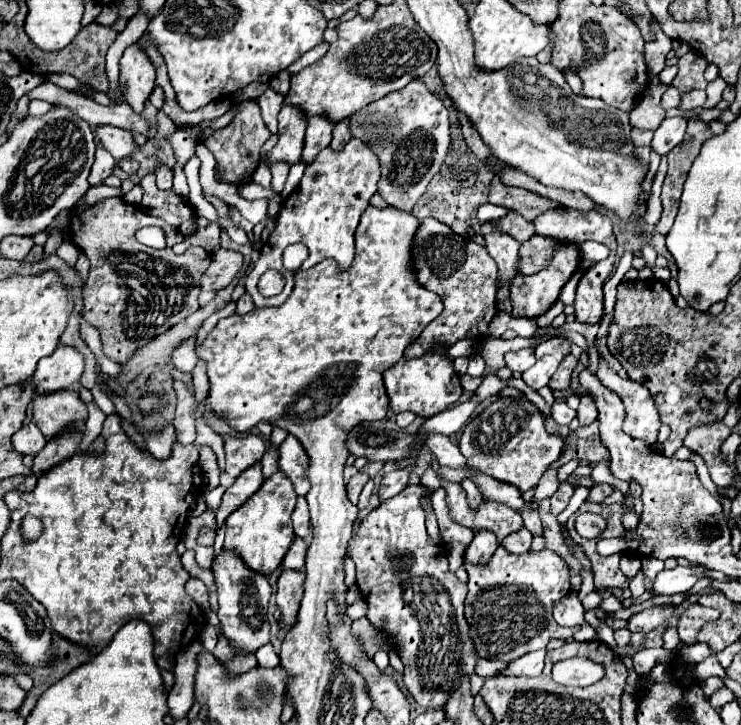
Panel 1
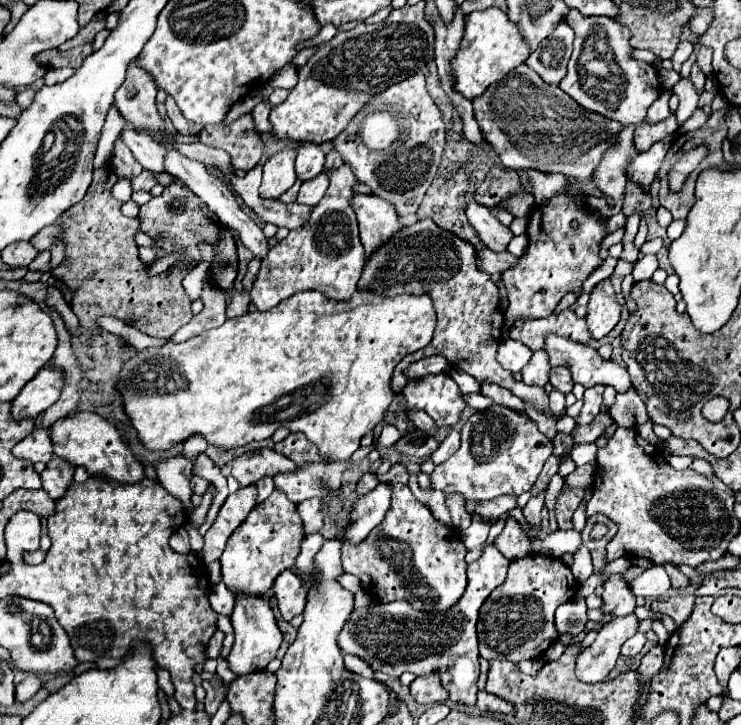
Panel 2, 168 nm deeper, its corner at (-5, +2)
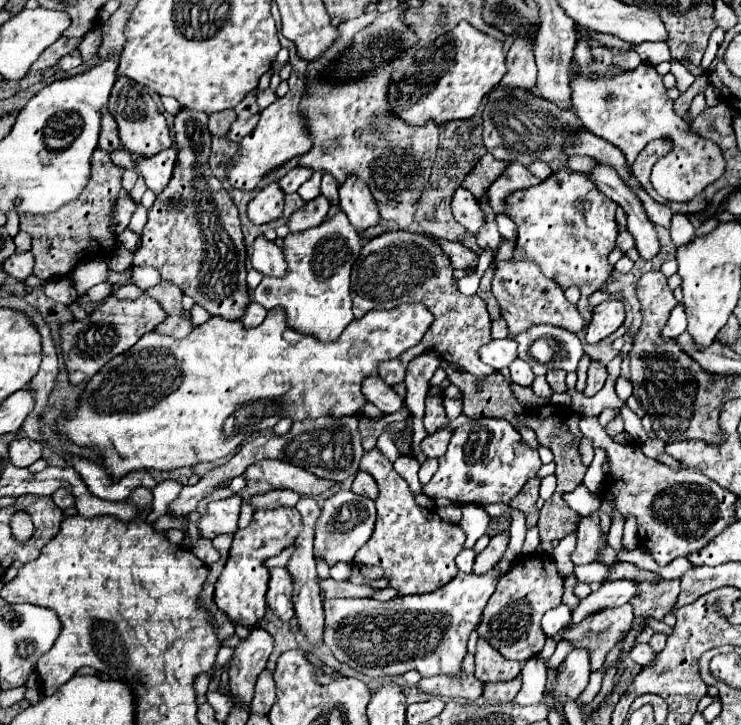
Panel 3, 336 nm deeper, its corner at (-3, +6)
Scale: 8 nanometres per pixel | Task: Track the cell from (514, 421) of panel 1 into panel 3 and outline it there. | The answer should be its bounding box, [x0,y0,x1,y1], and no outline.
[423,418,541,504]

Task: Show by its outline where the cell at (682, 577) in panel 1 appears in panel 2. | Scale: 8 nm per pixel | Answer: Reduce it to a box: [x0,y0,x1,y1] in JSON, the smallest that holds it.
[627,566,669,600]

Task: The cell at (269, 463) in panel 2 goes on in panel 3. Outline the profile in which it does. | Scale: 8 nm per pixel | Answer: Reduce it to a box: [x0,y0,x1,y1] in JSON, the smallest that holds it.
[241,460,333,498]

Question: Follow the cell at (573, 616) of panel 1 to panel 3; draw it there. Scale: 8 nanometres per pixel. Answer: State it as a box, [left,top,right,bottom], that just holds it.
[541,604,571,636]

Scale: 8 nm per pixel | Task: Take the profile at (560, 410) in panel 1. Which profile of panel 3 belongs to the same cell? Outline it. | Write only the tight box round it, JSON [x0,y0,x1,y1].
[533,376,553,400]

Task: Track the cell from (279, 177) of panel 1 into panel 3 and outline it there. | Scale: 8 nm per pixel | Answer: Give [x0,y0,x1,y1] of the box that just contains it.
[283,194,305,218]

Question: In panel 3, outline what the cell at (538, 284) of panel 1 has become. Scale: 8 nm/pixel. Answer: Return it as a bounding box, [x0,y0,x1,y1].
[507,170,617,324]

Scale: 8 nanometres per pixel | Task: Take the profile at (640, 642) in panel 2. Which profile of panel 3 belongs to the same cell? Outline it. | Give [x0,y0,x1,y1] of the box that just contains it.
[627,642,655,666]

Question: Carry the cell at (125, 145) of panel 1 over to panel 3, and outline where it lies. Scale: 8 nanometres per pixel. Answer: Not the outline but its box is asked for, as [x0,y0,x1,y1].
[135,148,177,194]

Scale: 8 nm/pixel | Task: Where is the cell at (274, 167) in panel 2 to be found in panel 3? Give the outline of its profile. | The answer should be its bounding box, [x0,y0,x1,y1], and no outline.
[247,180,285,224]

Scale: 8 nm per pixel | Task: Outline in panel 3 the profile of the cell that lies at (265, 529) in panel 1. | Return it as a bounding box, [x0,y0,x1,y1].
[215,508,301,626]

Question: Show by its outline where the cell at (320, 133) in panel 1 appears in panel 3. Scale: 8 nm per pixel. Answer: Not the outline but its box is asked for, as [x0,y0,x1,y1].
[279,166,313,194]

